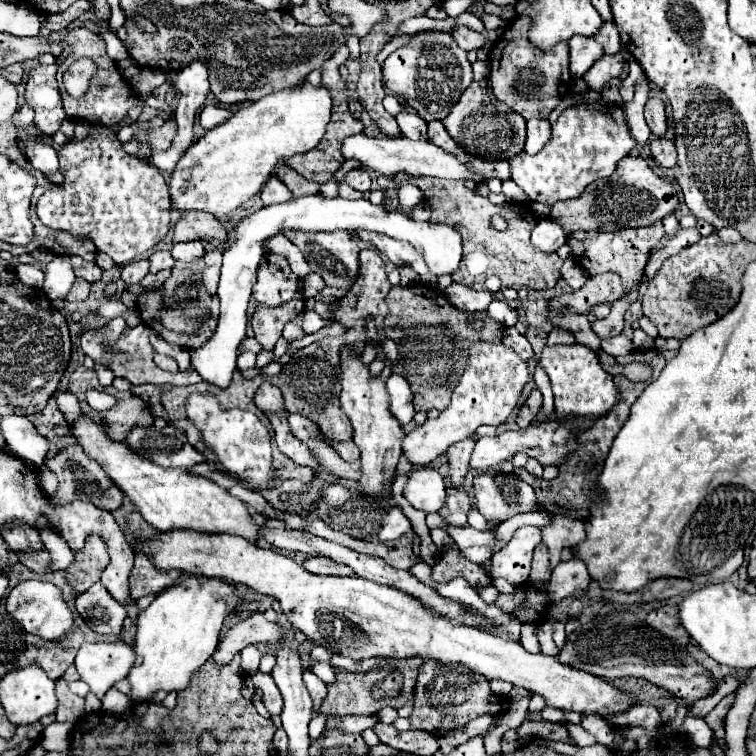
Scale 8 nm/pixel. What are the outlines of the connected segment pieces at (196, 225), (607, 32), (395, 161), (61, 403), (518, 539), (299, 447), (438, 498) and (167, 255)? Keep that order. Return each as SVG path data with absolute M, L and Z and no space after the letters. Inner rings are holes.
M189 210L181 212L181 218L175 222L173 230L173 242L189 242L189 240L207 240L213 246L219 246L225 242L229 232L225 226L213 218L209 212Z
M605 22L593 38L605 48L605 54L617 54L621 50L619 32L617 32L617 26L613 22Z
M353 134L347 136L341 144L341 154L345 160L357 160L365 168L375 170L377 174L395 176L397 172L407 172L413 176L435 176L435 178L447 178L447 180L475 180L481 182L479 176L475 176L465 164L461 164L453 154L445 152L443 148L435 146L429 140L407 140L403 138L371 138L365 134Z
M61 392L61 394L57 396L57 406L59 406L61 414L65 416L65 420L67 420L69 424L77 422L77 420L83 416L77 398L75 398L71 392Z
M521 526L511 542L503 546L491 558L491 576L505 578L507 582L521 586L525 584L531 568L531 556L537 544L541 544L541 528Z
M285 410L281 414L267 414L269 420L271 420L271 424L273 424L273 430L275 430L275 442L277 442L279 450L285 456L289 456L293 462L303 464L303 466L311 466L315 470L317 468L317 460L313 458L313 454L309 452L309 448L291 434L289 424L285 420L285 414L287 414Z
M423 468L409 476L403 490L405 500L423 512L437 512L445 504L445 482L437 470Z
M155 250L151 256L149 256L149 262L151 262L151 272L159 272L159 270L165 270L165 268L173 268L173 256L169 250Z

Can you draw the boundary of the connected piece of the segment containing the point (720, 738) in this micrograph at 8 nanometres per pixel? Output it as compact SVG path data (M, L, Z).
M735 692L733 694L727 694L707 716L705 716L705 722L713 728L713 732L715 732L715 740L717 740L717 744L721 746L721 750L725 750L727 748L727 744L725 744L725 730L723 730L723 722L725 722L725 716L727 716L727 712L729 712L729 708L731 708L731 704L733 704L733 700L735 700Z

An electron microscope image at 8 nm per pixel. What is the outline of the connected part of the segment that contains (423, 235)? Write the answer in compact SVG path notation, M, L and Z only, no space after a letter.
M321 194L315 196L301 196L283 204L265 206L251 216L239 220L233 228L233 242L223 252L223 268L219 280L219 300L221 300L221 316L215 334L207 344L197 350L191 350L191 364L201 374L205 382L217 386L229 386L233 372L237 370L237 346L247 336L247 304L251 298L251 288L255 284L257 268L261 256L265 254L265 242L279 232L285 230L301 230L301 232L335 232L335 230L371 230L383 232L397 240L409 240L417 250L421 250L429 272L433 276L453 274L461 262L461 236L455 228L447 224L429 224L429 222L415 222L409 220L405 212L383 210L381 206L371 204L369 200L345 200L345 198L325 198Z

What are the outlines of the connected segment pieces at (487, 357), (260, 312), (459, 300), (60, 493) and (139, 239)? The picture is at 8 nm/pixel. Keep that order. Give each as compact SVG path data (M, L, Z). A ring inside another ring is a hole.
M483 340L473 342L469 348L463 376L453 390L451 404L435 420L427 420L425 424L415 426L405 436L403 454L413 462L413 466L429 464L441 454L445 454L453 442L473 436L481 424L489 426L505 424L509 414L517 406L521 390L527 384L527 380L529 380L527 362L521 360L509 346L491 344Z
M301 290L295 292L293 300L277 306L277 308L267 306L267 304L257 304L257 308L251 316L251 328L253 328L253 334L259 340L259 344L263 344L265 350L273 350L275 342L281 336L283 324L291 322L303 310L305 310L305 298L303 298Z
M455 282L445 290L445 294L447 294L447 298L451 298L451 304L455 308L467 310L467 312L483 312L483 310L487 310L487 306L493 300L491 292L487 292L487 290L473 290L473 288L455 284Z
M79 444L67 446L65 450L57 452L57 454L49 454L43 462L45 468L49 468L51 472L57 474L59 478L59 488L57 492L51 496L53 504L69 504L73 500L83 500L83 502L91 502L97 508L103 510L117 510L123 502L123 492L113 484L113 480L109 480L109 476L105 474L105 470L85 454L85 450Z
M91 126L83 142L67 142L59 150L59 166L65 182L37 202L37 216L45 226L91 238L97 250L109 254L119 266L147 254L167 236L171 198L165 178L153 164L123 152L119 138L107 126Z

